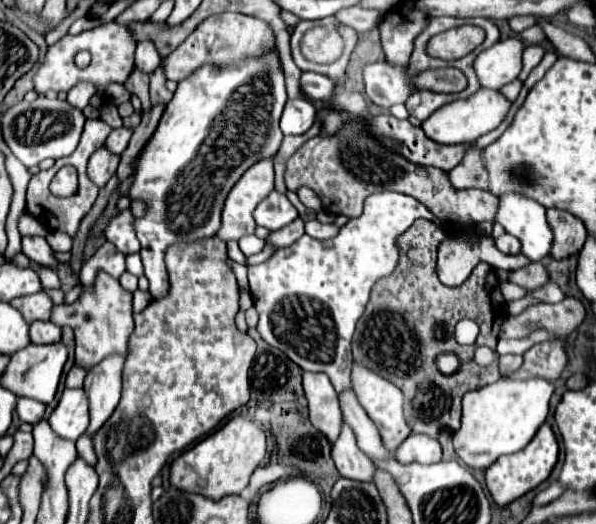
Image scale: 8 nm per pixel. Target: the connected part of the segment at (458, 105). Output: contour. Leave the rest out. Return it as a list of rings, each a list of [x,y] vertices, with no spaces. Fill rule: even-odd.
[[[480,87],[476,93],[472,93],[468,99],[456,99],[452,103],[446,103],[442,105],[438,111],[434,111],[426,121],[424,125],[424,133],[442,143],[442,145],[456,145],[456,143],[474,143],[480,135],[484,133],[490,133],[492,129],[496,129],[502,119],[506,117],[508,109],[510,109],[510,101],[506,97],[502,97],[500,91],[494,91],[494,89],[484,89]]]

